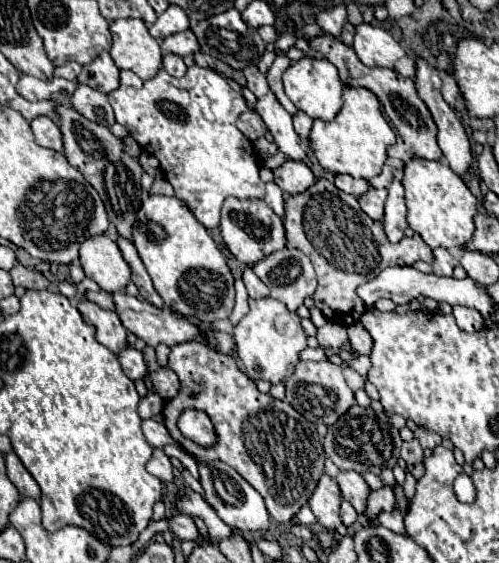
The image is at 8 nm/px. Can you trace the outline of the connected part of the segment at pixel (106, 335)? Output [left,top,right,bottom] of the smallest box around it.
[76,299,126,353]

